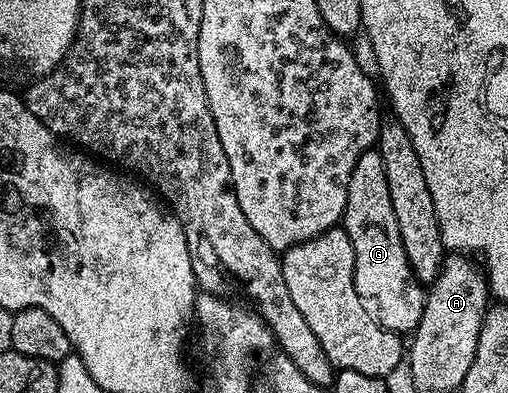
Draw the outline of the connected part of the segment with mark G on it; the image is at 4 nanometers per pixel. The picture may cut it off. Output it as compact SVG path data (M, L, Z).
M377 150L360 154L352 170L344 227L354 251L356 294L360 294L380 326L389 332L413 333L424 314L426 292L414 277L412 266L404 254L400 226L396 226L396 213L392 210L392 194L388 194L388 178L384 178L384 158L380 158Z

